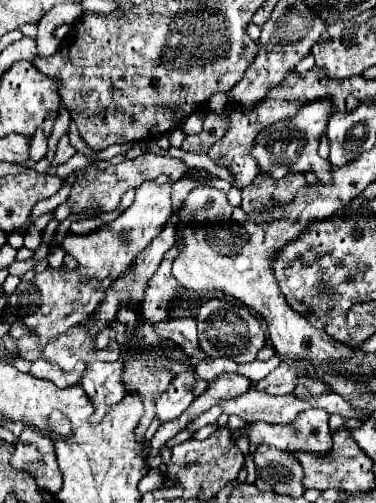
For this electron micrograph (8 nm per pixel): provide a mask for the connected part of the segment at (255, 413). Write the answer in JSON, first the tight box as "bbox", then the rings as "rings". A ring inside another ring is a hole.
{"bbox":[219,388,317,424],"rings":[[[249,388],[245,394],[239,394],[229,400],[219,400],[219,406],[225,414],[237,414],[245,422],[275,422],[275,424],[287,424],[293,422],[297,412],[309,406],[317,406],[317,400],[307,404],[305,400],[297,400],[295,396],[271,396],[259,390]]]}

